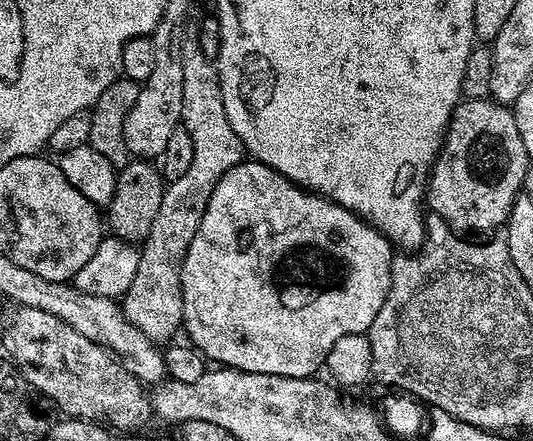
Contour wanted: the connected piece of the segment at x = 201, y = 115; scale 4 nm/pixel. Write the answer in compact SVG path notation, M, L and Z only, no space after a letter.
M191 22L184 27L183 41L181 42L181 70L185 70L185 90L181 93L181 114L183 115L181 124L190 132L193 138L193 163L189 165L189 170L185 170L185 174L181 174L181 178L170 181L163 189L163 197L161 198L161 210L157 210L157 218L153 218L153 226L149 230L146 240L142 241L141 251L139 253L139 261L137 262L137 275L133 277L133 286L129 286L129 290L121 297L121 309L123 316L130 324L135 326L137 330L143 332L145 338L149 338L152 343L163 346L172 339L171 336L175 331L180 331L183 323L183 299L181 298L181 286L179 285L179 275L181 274L181 266L185 254L189 250L189 242L193 242L193 234L197 234L197 226L201 226L201 218L205 214L205 206L209 206L209 198L213 194L213 190L217 186L217 182L221 182L221 178L233 166L242 164L245 159L243 144L237 138L237 134L233 134L233 130L229 126L229 118L225 118L225 102L221 98L221 82L219 81L218 67L209 58L205 58L205 54L201 54L201 46L199 45L199 26L198 23Z

